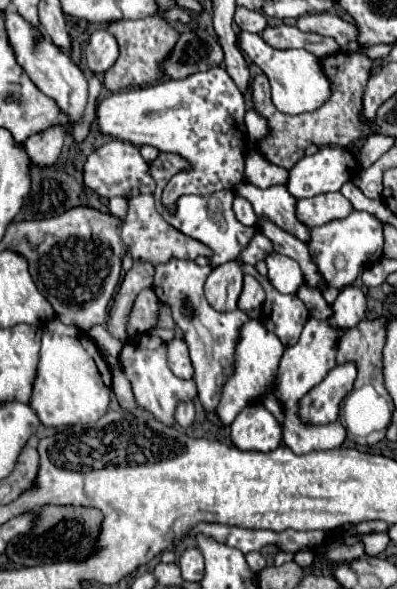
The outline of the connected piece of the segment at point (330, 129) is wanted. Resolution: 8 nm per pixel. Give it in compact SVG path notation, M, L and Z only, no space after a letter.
M339 50L331 56L325 56L321 60L321 68L323 68L323 72L331 84L331 96L315 112L303 112L297 116L289 116L289 114L279 112L271 102L271 86L269 86L267 76L265 74L255 76L255 80L253 80L255 110L269 120L269 128L271 128L269 136L259 142L259 152L269 162L291 170L295 166L295 162L303 158L303 152L309 144L347 148L349 144L353 144L361 138L367 138L371 134L371 122L363 116L361 98L363 98L363 90L365 90L367 80L369 80L371 66L373 66L373 60L363 56L361 50L357 50L357 52Z

